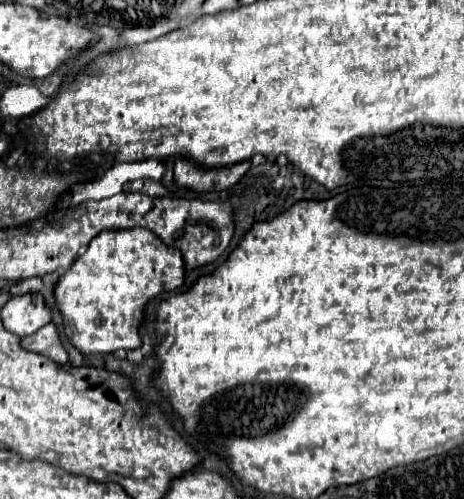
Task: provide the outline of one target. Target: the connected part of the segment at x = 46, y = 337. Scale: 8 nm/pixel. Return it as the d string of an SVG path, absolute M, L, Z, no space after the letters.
M54 323L44 325L42 329L38 329L34 335L28 335L22 339L22 347L28 351L36 351L42 353L50 359L54 359L56 363L68 363L66 361L66 349L62 347L60 335L58 335L58 327Z

